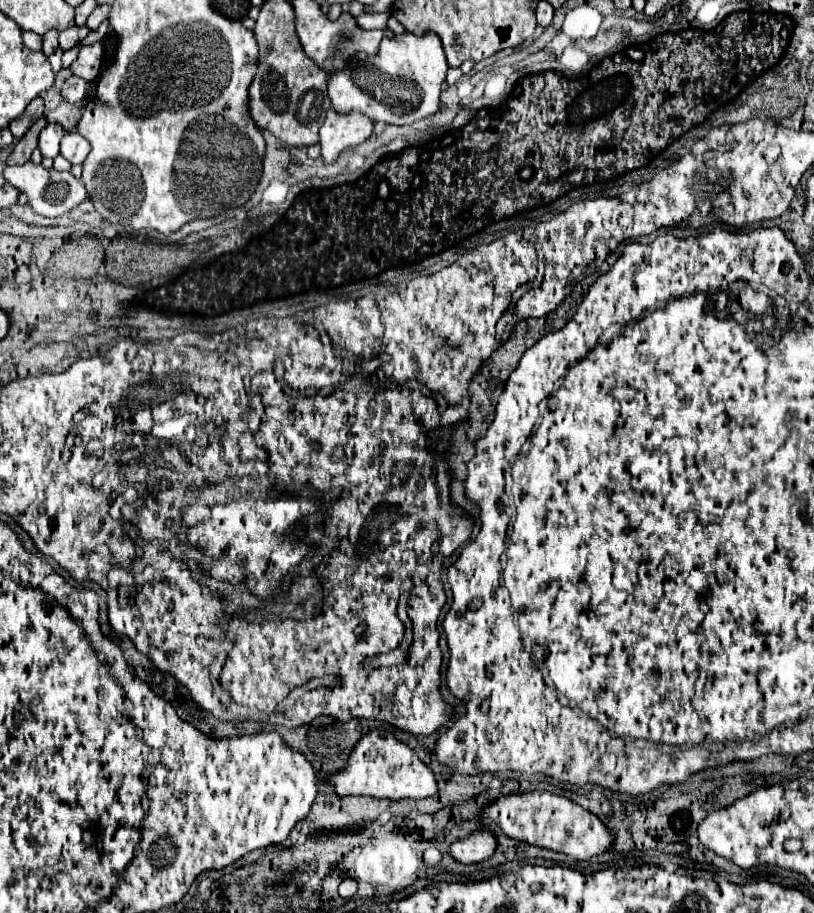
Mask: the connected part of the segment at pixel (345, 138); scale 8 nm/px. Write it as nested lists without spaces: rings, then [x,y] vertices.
[[[328,110],[324,124],[320,126],[320,144],[324,162],[330,164],[336,160],[340,152],[368,140],[372,128],[374,128],[372,120],[366,118],[362,112],[352,110],[348,114],[338,114],[334,110]]]

